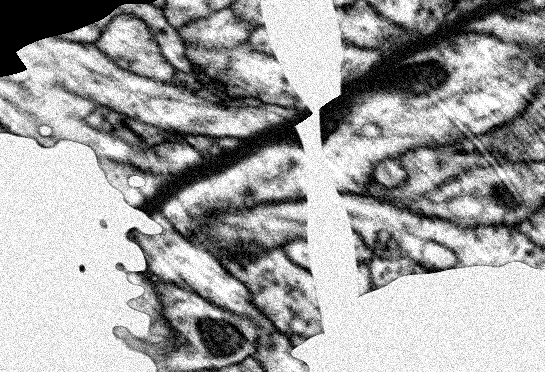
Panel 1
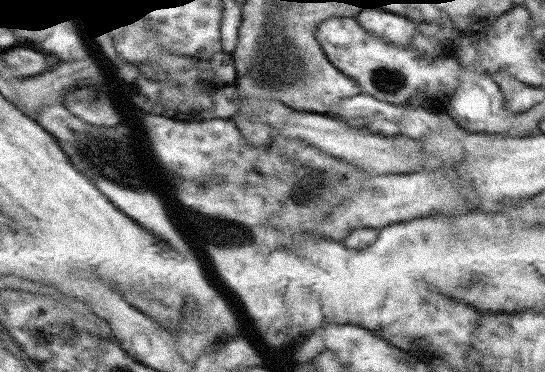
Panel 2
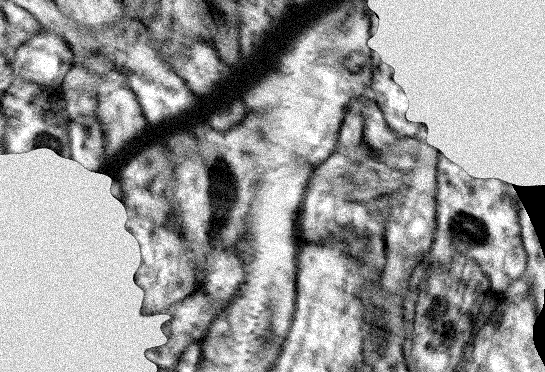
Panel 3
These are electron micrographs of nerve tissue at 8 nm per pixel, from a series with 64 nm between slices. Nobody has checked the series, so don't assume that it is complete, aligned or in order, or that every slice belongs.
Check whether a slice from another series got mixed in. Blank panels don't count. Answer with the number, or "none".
none

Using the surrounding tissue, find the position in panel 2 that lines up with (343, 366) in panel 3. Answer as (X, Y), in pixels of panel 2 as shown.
(47, 226)

